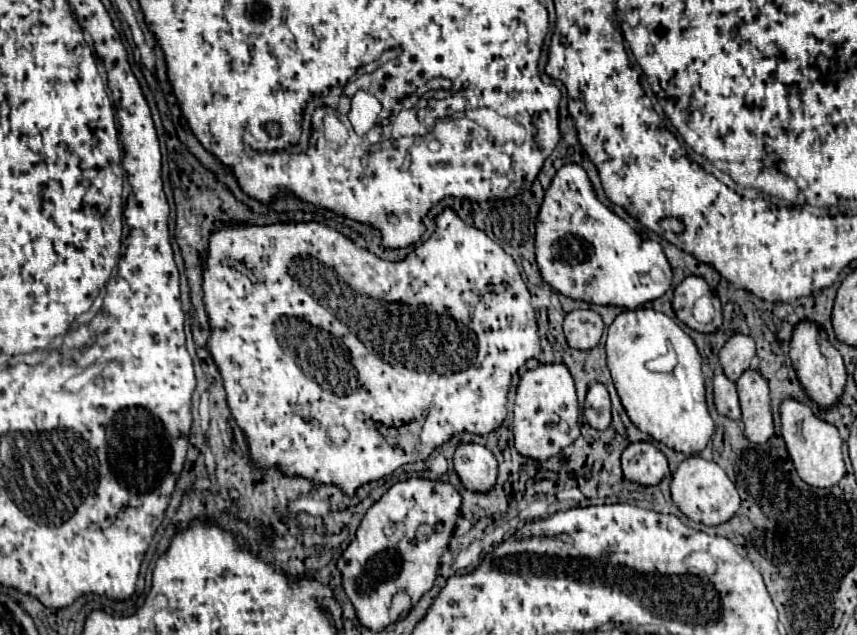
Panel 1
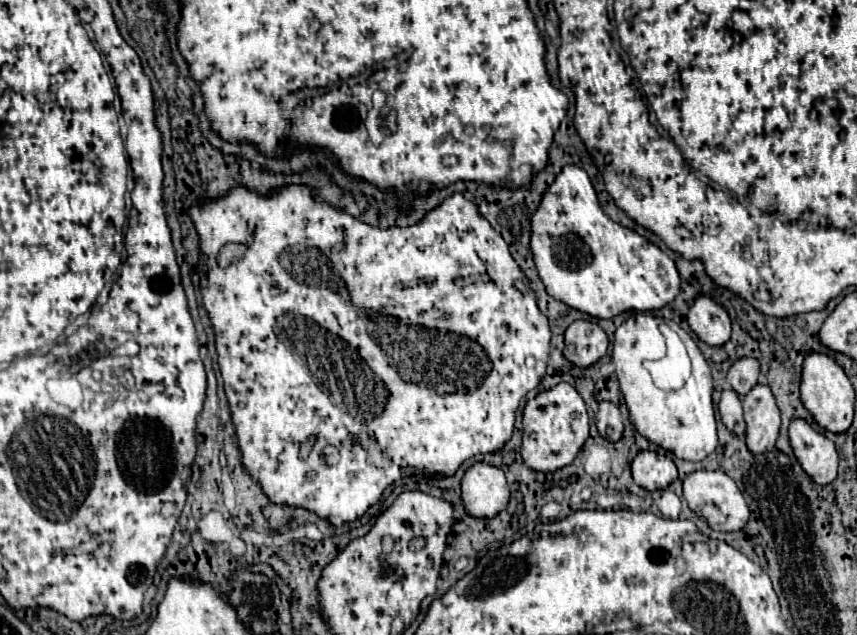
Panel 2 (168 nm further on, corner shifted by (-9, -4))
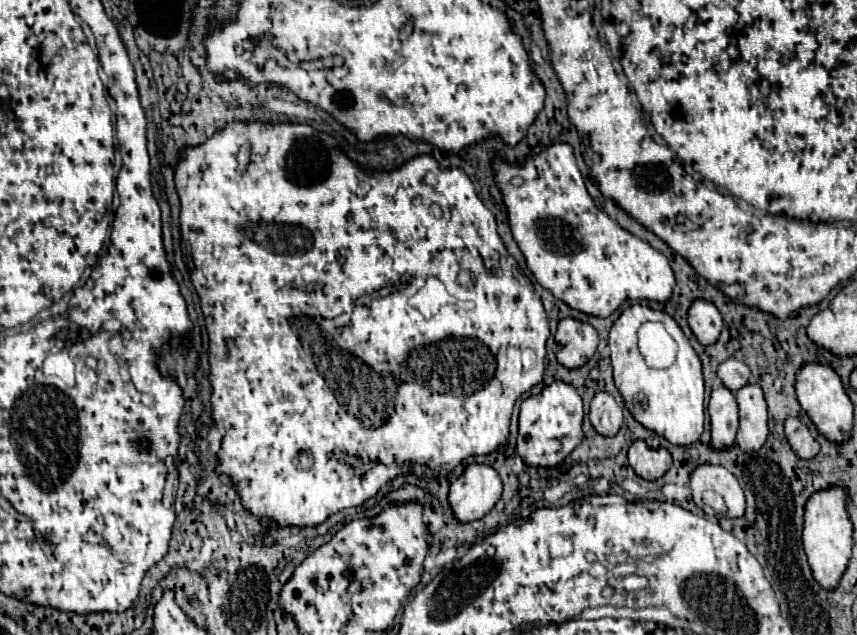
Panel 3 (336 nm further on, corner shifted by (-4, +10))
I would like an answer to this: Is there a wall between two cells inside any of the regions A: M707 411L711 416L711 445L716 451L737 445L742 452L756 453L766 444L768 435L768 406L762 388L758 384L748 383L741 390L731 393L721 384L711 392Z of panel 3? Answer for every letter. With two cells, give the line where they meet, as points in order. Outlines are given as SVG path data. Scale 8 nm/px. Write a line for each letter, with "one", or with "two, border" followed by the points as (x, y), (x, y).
A: two, border (734, 393), (738, 413), (738, 427), (735, 434), (736, 444)

